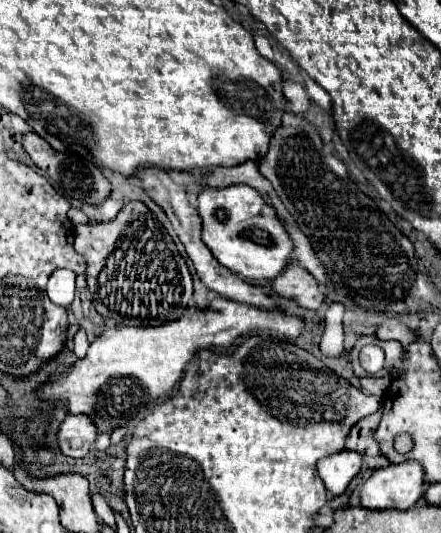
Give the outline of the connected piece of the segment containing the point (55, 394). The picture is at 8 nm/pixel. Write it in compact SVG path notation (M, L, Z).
M214 295L210 301L210 307L188 307L184 315L176 321L168 321L168 325L158 327L116 327L116 329L104 329L88 347L86 357L78 359L74 365L68 367L68 371L54 375L50 381L40 385L36 389L36 397L50 403L52 407L64 405L70 413L84 413L88 415L98 433L112 433L120 425L130 425L136 421L154 401L166 397L178 379L186 373L186 367L192 365L192 359L202 349L228 349L234 345L234 341L250 331L278 331L290 339L298 339L306 331L306 321L298 315L292 315L280 307L274 309L262 309L254 307L250 303L240 303L234 299L226 299L220 295Z

